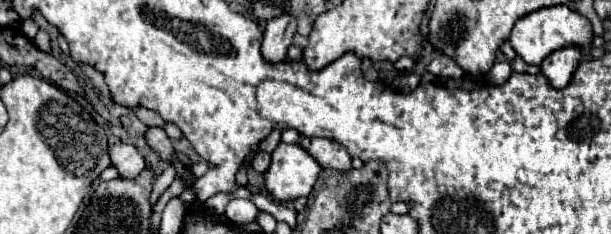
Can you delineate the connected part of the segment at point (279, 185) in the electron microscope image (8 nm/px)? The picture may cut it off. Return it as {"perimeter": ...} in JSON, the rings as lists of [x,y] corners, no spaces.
{"perimeter":[[[278,143],[272,151],[272,163],[264,173],[264,185],[276,201],[294,201],[308,197],[322,167],[298,143]]]}

